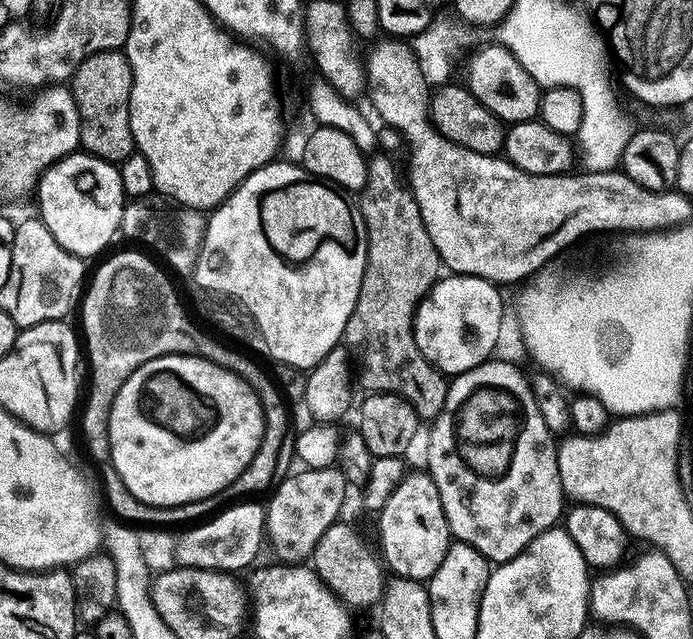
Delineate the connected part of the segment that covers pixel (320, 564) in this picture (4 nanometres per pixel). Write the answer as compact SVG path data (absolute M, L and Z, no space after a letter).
M340 518L335 524L329 526L320 537L317 545L310 557L311 567L320 575L320 581L326 585L331 592L344 603L345 608L355 610L355 608L375 609L384 598L384 589L386 587L385 565L378 555L377 549L368 545L368 540L352 524L347 524L346 519Z

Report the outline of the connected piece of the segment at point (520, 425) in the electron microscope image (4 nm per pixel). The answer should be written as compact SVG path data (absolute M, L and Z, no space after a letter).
M489 358L477 368L466 370L461 376L451 377L446 402L430 424L432 433L428 436L428 465L426 465L426 471L432 477L434 486L438 486L438 498L442 498L442 510L446 514L449 533L459 543L474 546L474 550L478 550L478 554L482 554L493 565L505 564L507 560L512 560L518 554L522 554L522 550L528 548L530 542L538 538L538 534L542 534L548 528L557 527L566 512L566 497L562 490L562 478L558 474L557 437L546 426L546 421L538 411L538 402L532 393L529 377L523 376L514 365L496 359Z

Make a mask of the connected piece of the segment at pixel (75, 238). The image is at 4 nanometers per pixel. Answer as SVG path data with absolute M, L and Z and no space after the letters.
M77 150L50 165L40 175L34 195L40 203L38 219L70 254L96 256L120 232L126 197L117 165Z

